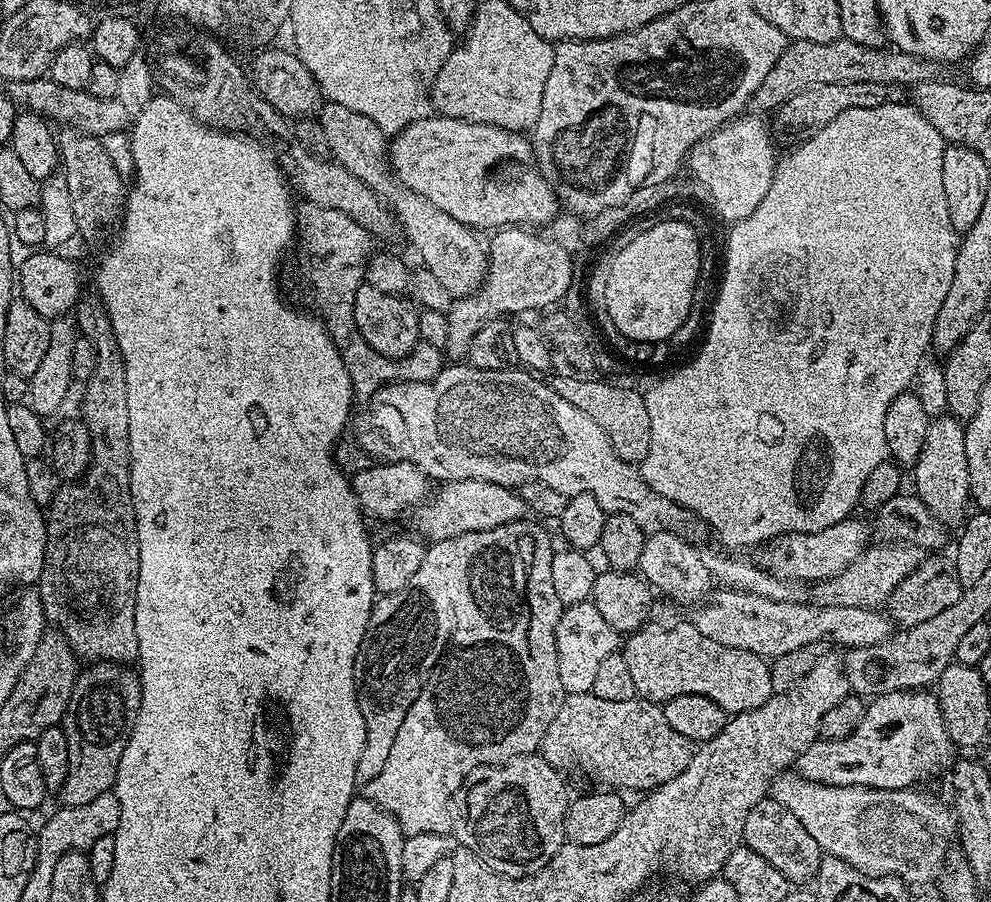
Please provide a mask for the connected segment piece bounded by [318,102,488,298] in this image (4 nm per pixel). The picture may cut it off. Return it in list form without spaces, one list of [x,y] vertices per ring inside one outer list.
[[[331,102],[321,107],[318,119],[323,130],[326,130],[329,153],[334,157],[335,163],[350,170],[350,174],[370,186],[370,190],[374,190],[388,205],[399,231],[404,231],[409,242],[416,247],[420,264],[428,269],[430,274],[434,274],[454,298],[472,296],[479,292],[488,276],[485,241],[480,241],[476,237],[479,235],[468,225],[458,222],[458,218],[450,218],[446,210],[438,210],[434,202],[410,190],[398,179],[392,170],[389,137],[378,126],[378,122],[366,118],[366,114],[357,114],[354,110],[346,110],[346,106]]]

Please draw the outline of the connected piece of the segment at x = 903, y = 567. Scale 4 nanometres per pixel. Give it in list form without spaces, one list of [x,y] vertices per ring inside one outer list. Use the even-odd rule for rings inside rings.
[[[880,542],[869,547],[842,574],[829,580],[818,580],[811,585],[811,599],[822,606],[847,608],[875,608],[887,605],[896,587],[926,559],[925,549],[903,542]]]

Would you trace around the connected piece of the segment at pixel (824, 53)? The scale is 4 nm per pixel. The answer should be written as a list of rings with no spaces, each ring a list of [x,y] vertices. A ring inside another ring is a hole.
[[[843,38],[830,42],[794,40],[784,49],[778,62],[774,62],[774,70],[766,74],[762,86],[754,90],[750,108],[756,114],[768,114],[768,111],[771,113],[790,98],[794,98],[794,94],[802,94],[802,90],[810,90],[814,86],[834,86],[846,82],[886,82],[915,86],[933,79],[937,72],[937,65],[931,60],[904,52],[895,46],[875,48]]]

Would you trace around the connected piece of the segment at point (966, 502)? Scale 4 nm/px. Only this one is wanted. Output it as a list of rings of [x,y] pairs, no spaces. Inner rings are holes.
[[[945,414],[929,419],[926,442],[922,446],[918,462],[914,465],[914,472],[915,495],[919,496],[922,502],[926,502],[926,506],[939,520],[960,522],[965,519],[970,508],[970,474],[966,466],[964,424],[955,416]]]

